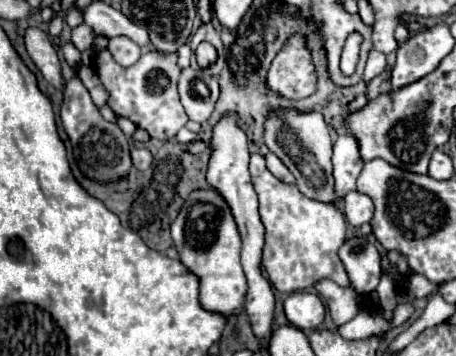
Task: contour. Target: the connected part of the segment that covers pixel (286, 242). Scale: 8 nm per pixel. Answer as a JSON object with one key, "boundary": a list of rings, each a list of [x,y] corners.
{"boundary":[[[252,154],[250,174],[260,200],[260,216],[266,228],[262,266],[266,268],[274,288],[290,294],[294,290],[308,288],[322,278],[334,280],[338,286],[348,286],[350,280],[338,258],[338,250],[346,236],[346,222],[338,208],[304,198],[304,194],[294,184],[274,178],[274,174],[266,168],[264,156],[260,154]]]}

